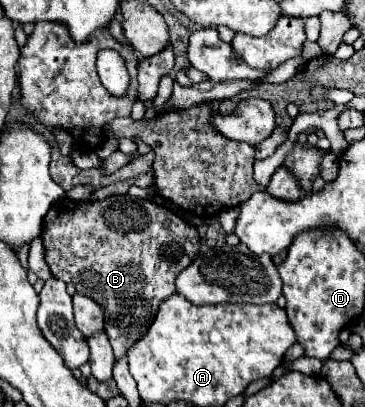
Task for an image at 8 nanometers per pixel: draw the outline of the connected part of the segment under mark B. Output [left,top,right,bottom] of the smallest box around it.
[41,194,199,358]

